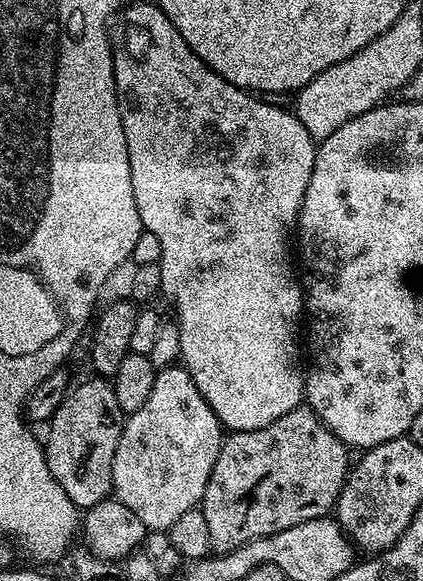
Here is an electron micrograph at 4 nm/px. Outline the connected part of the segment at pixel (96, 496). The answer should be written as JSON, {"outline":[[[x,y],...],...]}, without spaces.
{"outline":[[[91,378],[85,384],[71,389],[68,395],[56,408],[48,428],[46,439],[46,455],[50,474],[66,490],[70,502],[76,504],[77,509],[87,510],[93,508],[98,502],[109,499],[112,492],[112,467],[114,466],[114,450],[118,450],[118,438],[122,427],[122,413],[118,406],[118,398],[114,394],[111,383],[104,378]]]}

